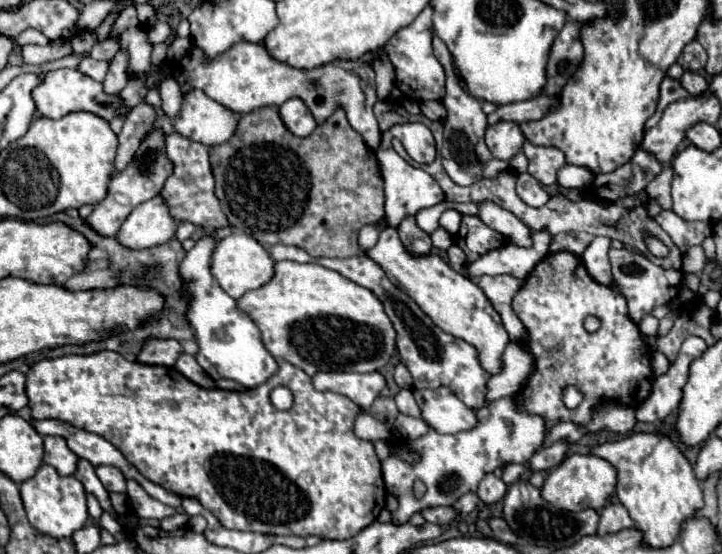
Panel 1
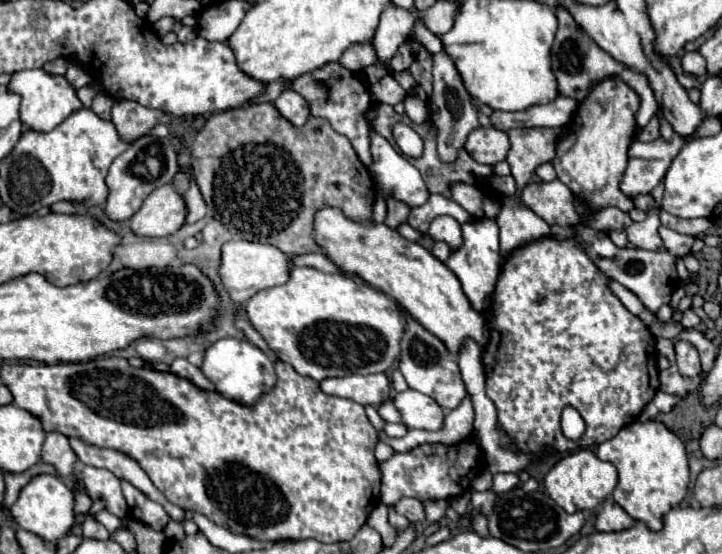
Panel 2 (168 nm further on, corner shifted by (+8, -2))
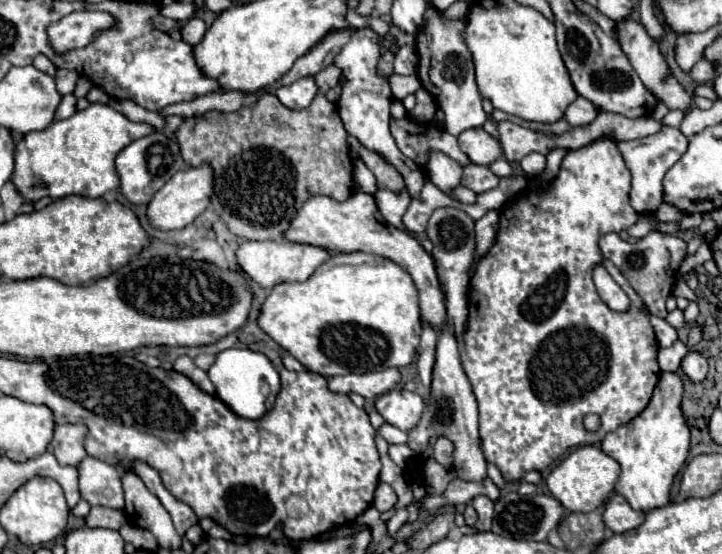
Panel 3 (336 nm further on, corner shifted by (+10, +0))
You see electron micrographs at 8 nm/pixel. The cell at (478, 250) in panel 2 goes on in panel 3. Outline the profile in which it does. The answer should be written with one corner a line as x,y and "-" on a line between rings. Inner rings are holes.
488,211
488,215
476,221
476,259
488,251
492,239
496,239
496,211

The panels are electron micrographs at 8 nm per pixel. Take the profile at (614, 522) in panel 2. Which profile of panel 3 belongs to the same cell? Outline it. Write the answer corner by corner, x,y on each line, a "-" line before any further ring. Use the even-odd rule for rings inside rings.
612,495
608,499
604,511
604,523
614,533
626,533
630,529
636,529
638,525
642,525
642,521
644,521
644,513
634,511
622,495

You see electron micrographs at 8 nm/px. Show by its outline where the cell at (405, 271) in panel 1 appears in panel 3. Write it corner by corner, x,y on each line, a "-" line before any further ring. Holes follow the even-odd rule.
354,193
344,203
326,195
314,195
298,209
296,217
290,221
290,227
284,231
284,239
324,247
332,253
364,251
392,259
394,263
404,267
416,283
422,321
430,323
432,327
440,327
444,325
444,319
448,319
444,311
444,293
436,275
434,259
422,249
422,245
412,235
408,235
402,229
396,229
380,215
372,195

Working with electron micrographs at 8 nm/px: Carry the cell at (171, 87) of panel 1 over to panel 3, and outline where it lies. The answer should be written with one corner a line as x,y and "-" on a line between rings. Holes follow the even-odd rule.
92,103
84,111
76,111
64,121
54,121
42,131
24,135
24,139
16,145
18,165
12,181
20,195
28,201
38,201
42,197
60,199
66,195
102,197
106,191
112,191
120,185
114,169
116,155
132,141
150,133
154,133
154,129
146,123
128,121
112,107

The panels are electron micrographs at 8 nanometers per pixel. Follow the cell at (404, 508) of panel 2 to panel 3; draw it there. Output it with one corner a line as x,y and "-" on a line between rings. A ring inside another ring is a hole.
378,481
376,491
374,491
374,501
372,501
372,505
374,505
378,511
388,511
390,507
394,507
394,503
396,503
396,493
394,493
394,489
392,489
388,483

